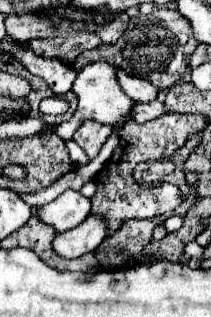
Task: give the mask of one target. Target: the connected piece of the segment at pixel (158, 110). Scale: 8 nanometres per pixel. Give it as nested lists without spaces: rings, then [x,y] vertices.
[[[154,100],[152,104],[134,102],[134,108],[130,114],[132,114],[132,120],[140,124],[140,122],[148,122],[148,120],[154,120],[154,118],[166,114],[166,108],[164,108],[164,102],[158,102],[158,100]]]

